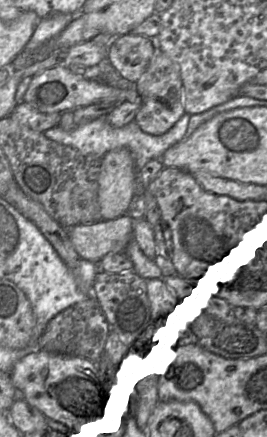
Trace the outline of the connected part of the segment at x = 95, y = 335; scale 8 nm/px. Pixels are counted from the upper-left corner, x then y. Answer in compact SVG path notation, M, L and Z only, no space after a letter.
M95 297L75 304L56 315L47 324L38 340L38 348L58 354L88 359L99 363L105 356L105 344L110 333L106 317Z

